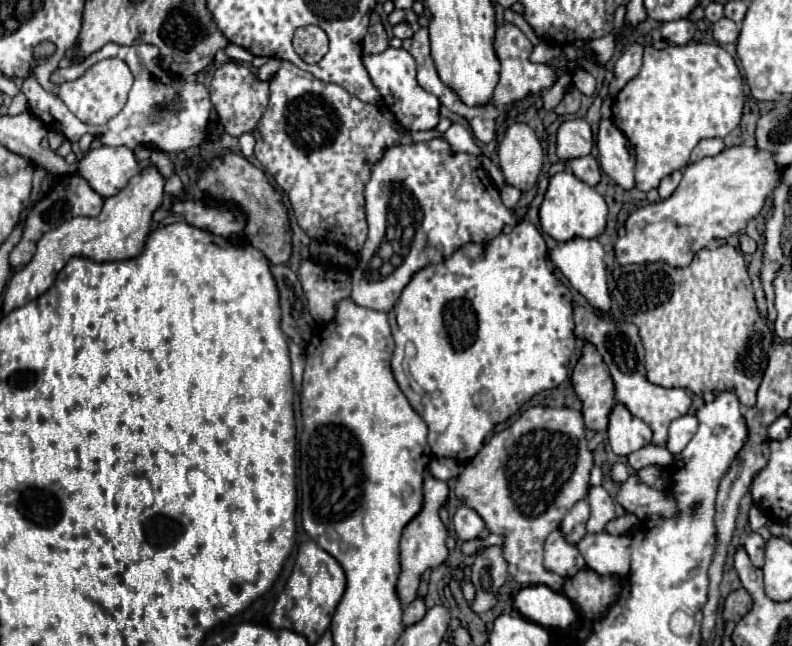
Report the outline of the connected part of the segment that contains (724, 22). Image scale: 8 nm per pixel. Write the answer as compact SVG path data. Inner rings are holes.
M723 17L723 19L719 19L719 23L715 23L711 29L713 29L715 41L719 41L719 43L723 45L723 43L735 43L735 41L737 41L739 31L741 31L741 25L737 25L737 23L733 23L731 19Z

